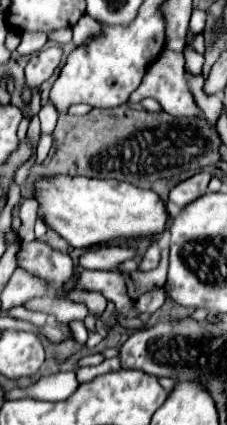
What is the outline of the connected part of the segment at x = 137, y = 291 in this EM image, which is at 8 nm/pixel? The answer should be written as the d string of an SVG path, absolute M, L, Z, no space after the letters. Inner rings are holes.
M163 249L161 253L160 265L154 271L144 271L144 273L126 273L126 285L130 297L138 297L154 287L164 287L167 281L167 270L169 260L169 249Z

